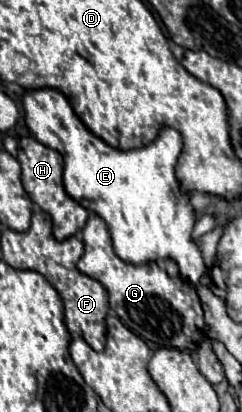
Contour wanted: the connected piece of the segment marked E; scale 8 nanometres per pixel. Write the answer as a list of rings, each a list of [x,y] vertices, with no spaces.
[[[29,90],[23,96],[23,108],[25,122],[35,138],[65,158],[63,182],[67,194],[105,220],[117,256],[135,266],[173,260],[181,270],[181,278],[197,284],[207,268],[197,242],[191,238],[197,222],[191,196],[175,176],[175,166],[183,150],[181,134],[175,128],[161,126],[151,144],[119,150],[91,134],[73,112],[69,100],[57,90]]]

